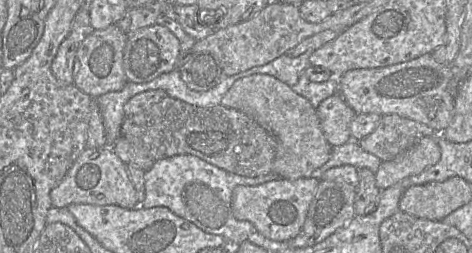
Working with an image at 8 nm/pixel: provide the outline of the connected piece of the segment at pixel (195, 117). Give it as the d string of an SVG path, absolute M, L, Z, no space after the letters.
M166 96L144 111L126 117L121 125L121 136L132 143L143 143L154 160L189 154L225 171L245 177L259 177L272 173L277 151L275 137L248 114L221 104L198 107Z

